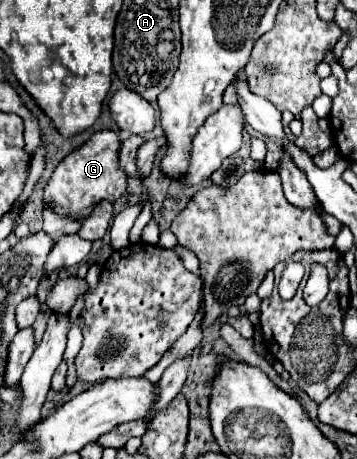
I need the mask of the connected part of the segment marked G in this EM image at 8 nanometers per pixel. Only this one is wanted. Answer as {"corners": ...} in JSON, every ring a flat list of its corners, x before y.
{"corners":[[101,130,95,132,81,148,67,154,45,186,43,206,53,208,53,212,59,216,73,216,73,220,83,220,99,200,113,202,123,196,127,176,117,166,119,142,121,138,113,130]]}

